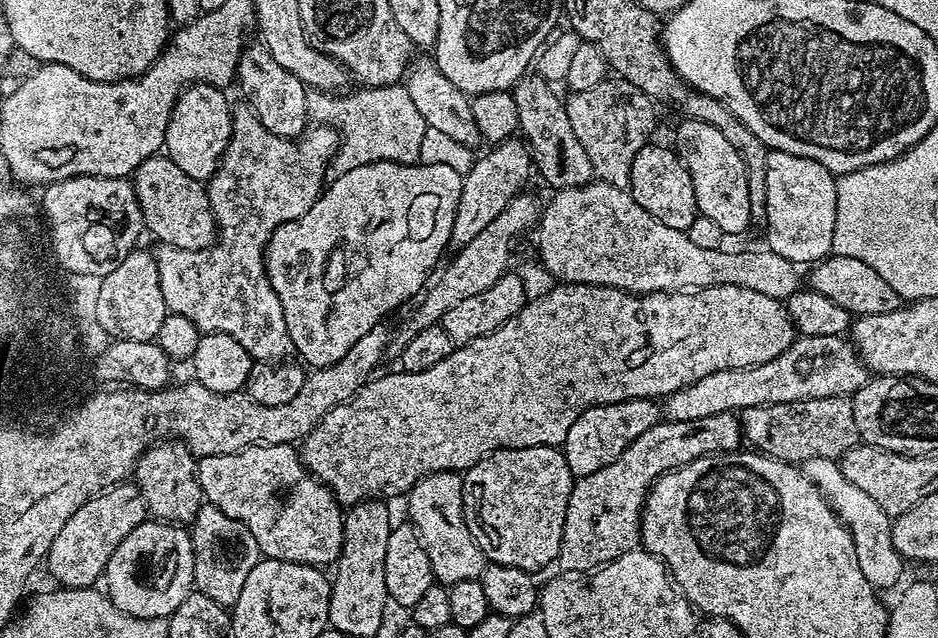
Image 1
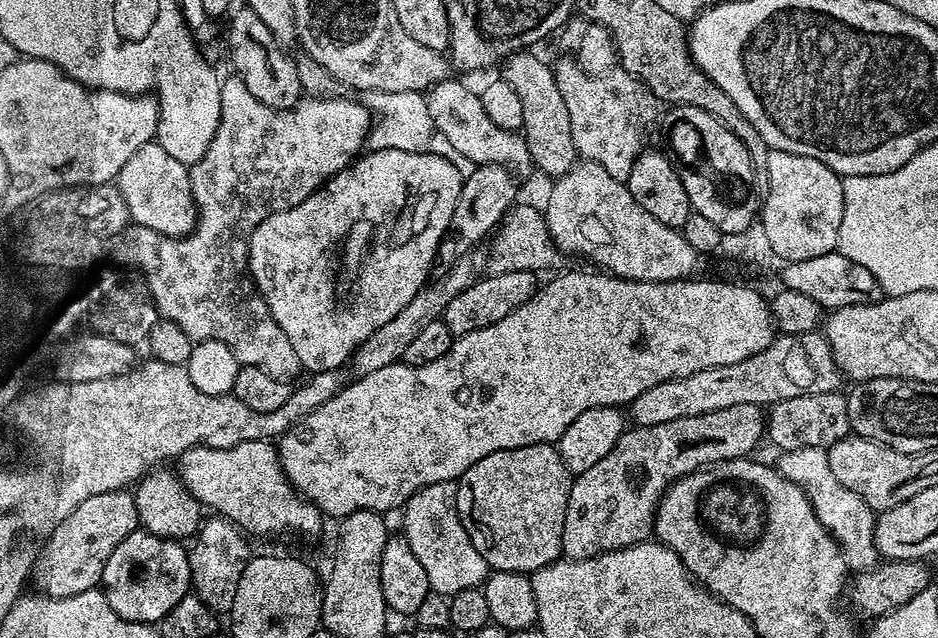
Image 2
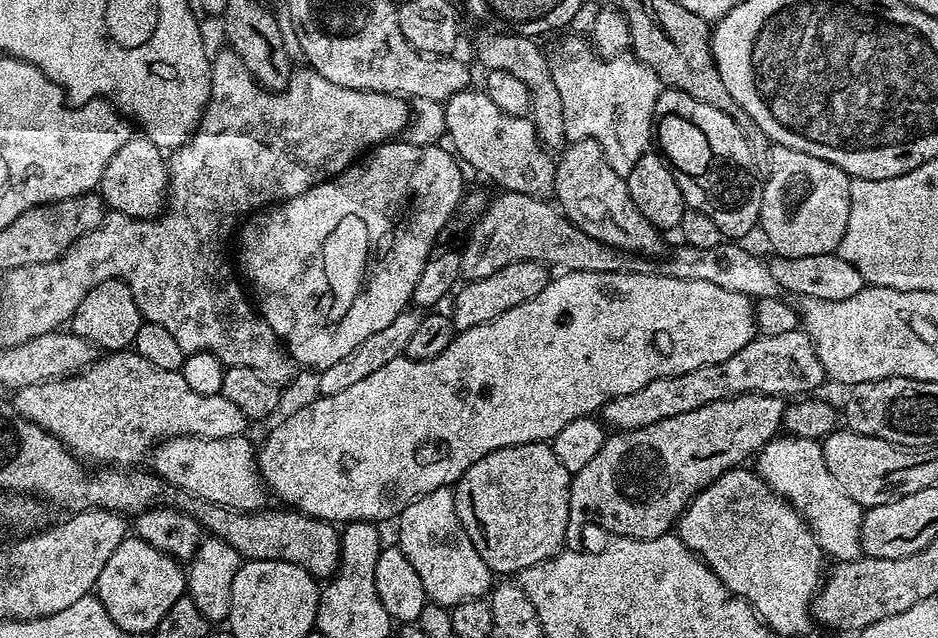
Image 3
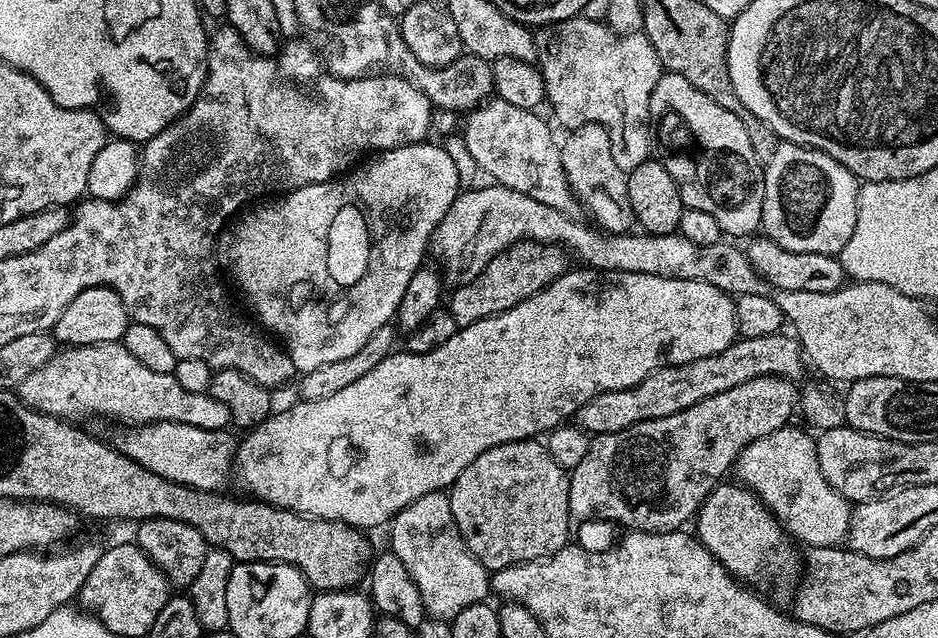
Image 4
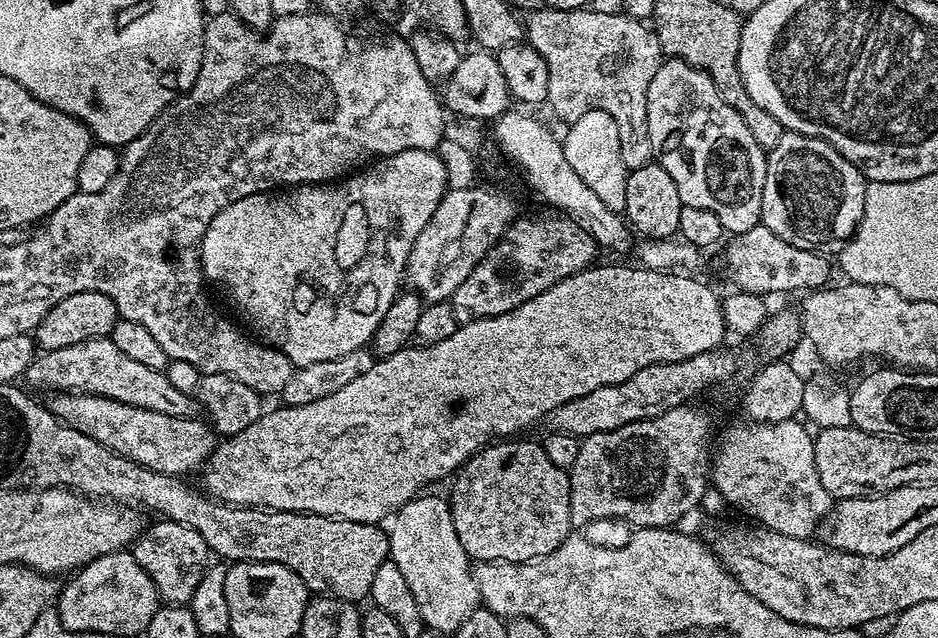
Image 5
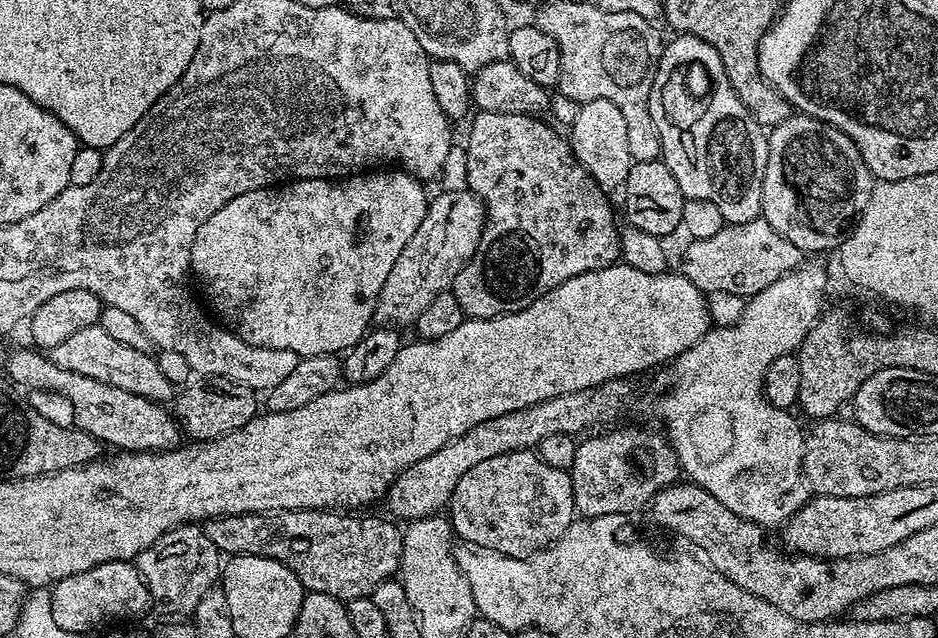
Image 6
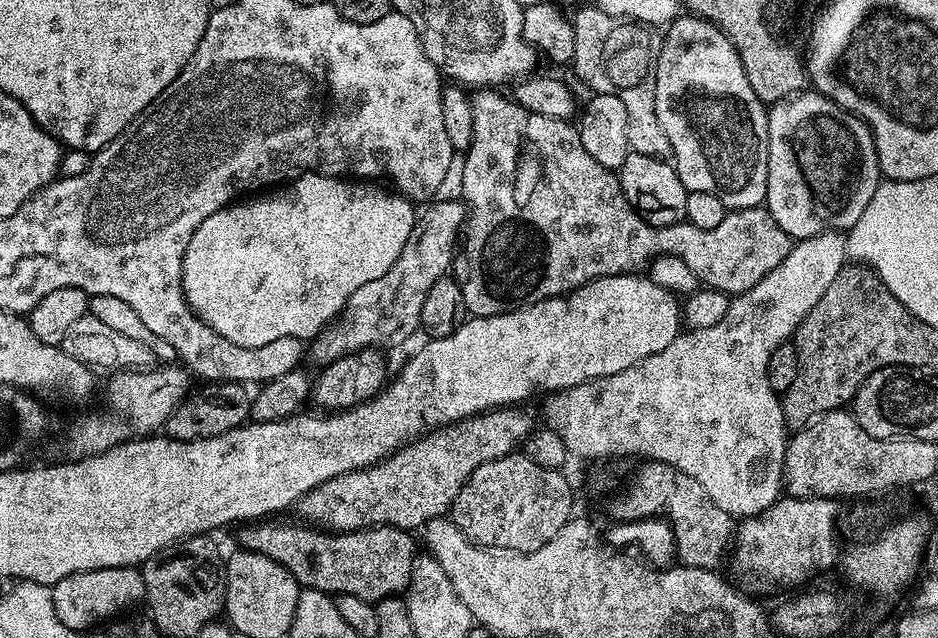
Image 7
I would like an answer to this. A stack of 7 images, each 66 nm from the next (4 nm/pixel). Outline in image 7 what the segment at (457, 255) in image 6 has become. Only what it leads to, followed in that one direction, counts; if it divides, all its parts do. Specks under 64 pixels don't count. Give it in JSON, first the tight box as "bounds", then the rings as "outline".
{"bounds":[311,199,466,367],"outline":[[[437,199],[419,219],[402,254],[381,278],[360,286],[345,304],[342,320],[335,321],[311,341],[312,358],[324,367],[363,348],[385,346],[402,328],[405,335],[419,329],[426,294],[438,278],[449,273],[454,248],[466,220],[466,208],[460,200]]]}

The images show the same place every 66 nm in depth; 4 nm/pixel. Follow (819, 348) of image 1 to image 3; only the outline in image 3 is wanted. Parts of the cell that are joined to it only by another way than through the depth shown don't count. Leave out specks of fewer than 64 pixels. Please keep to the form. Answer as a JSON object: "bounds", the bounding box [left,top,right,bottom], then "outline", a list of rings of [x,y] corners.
{"bounds":[602,327,826,432],"outline":[[[799,327],[790,330],[786,334],[763,336],[758,334],[738,354],[730,354],[726,362],[714,362],[702,366],[698,370],[690,370],[686,374],[658,378],[642,390],[634,390],[634,394],[622,394],[622,398],[614,398],[604,403],[602,420],[609,429],[617,432],[629,432],[630,430],[642,430],[646,426],[654,426],[654,422],[662,422],[662,418],[674,418],[674,414],[686,414],[690,410],[698,410],[698,406],[706,406],[710,402],[729,400],[742,394],[761,392],[771,396],[783,396],[785,398],[800,398],[805,394],[812,394],[820,383],[825,383],[826,377],[822,362],[818,362],[818,354],[810,342],[810,338]]]}

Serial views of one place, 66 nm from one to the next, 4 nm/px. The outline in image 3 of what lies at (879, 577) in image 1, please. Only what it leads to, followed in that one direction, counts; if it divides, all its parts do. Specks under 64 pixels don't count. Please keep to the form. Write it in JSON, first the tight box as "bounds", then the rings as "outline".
{"bounds":[755,434,864,562],"outline":[[[780,434],[760,449],[755,460],[755,471],[800,513],[825,554],[836,562],[860,559],[864,512],[830,474],[821,441]]]}

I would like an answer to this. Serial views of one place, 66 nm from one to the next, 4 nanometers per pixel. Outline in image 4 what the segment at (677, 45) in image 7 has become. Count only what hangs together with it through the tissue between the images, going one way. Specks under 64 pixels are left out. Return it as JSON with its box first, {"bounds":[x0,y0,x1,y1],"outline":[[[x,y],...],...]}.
{"bounds":[650,71,764,237],"outline":[[[665,71],[658,78],[654,94],[650,94],[650,124],[654,129],[654,144],[658,152],[660,148],[658,159],[670,178],[674,178],[685,208],[702,210],[718,218],[721,233],[751,237],[751,232],[761,227],[764,164],[754,154],[754,146],[750,146],[750,134],[746,134],[746,126],[742,126],[742,122],[738,122],[730,110],[718,106],[714,98],[702,94],[694,82],[686,82],[682,74],[670,71]]]}

